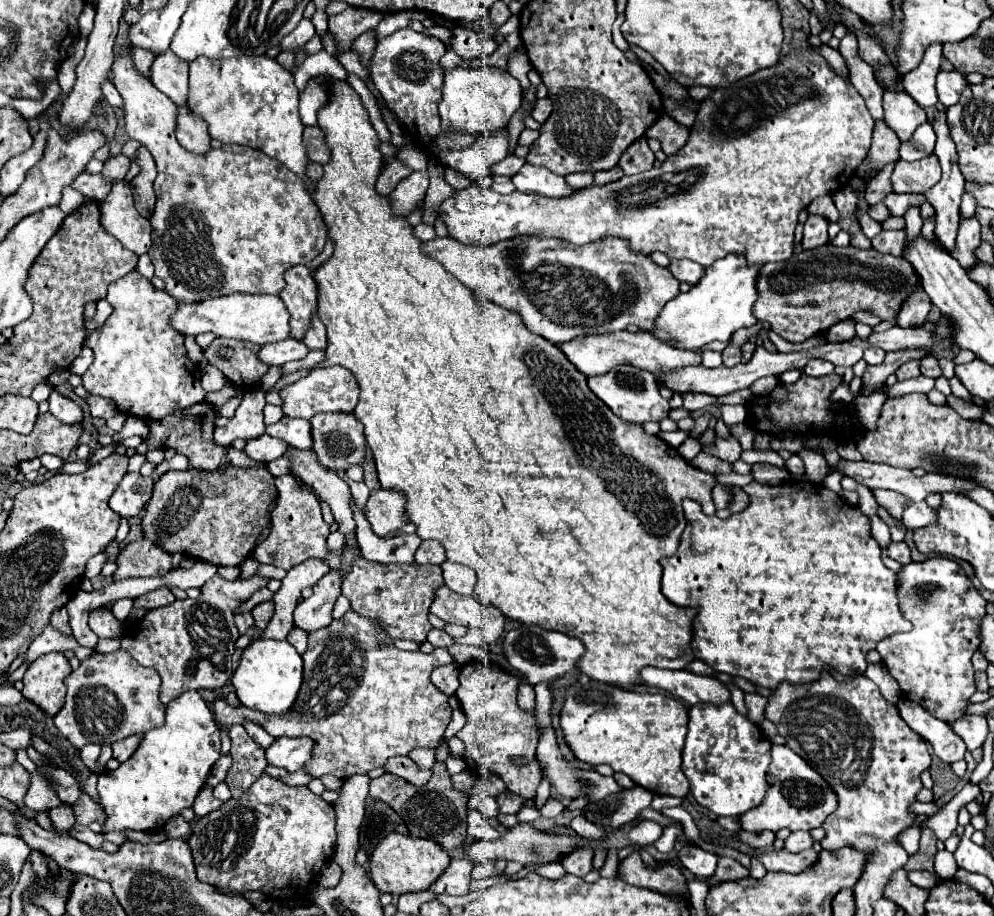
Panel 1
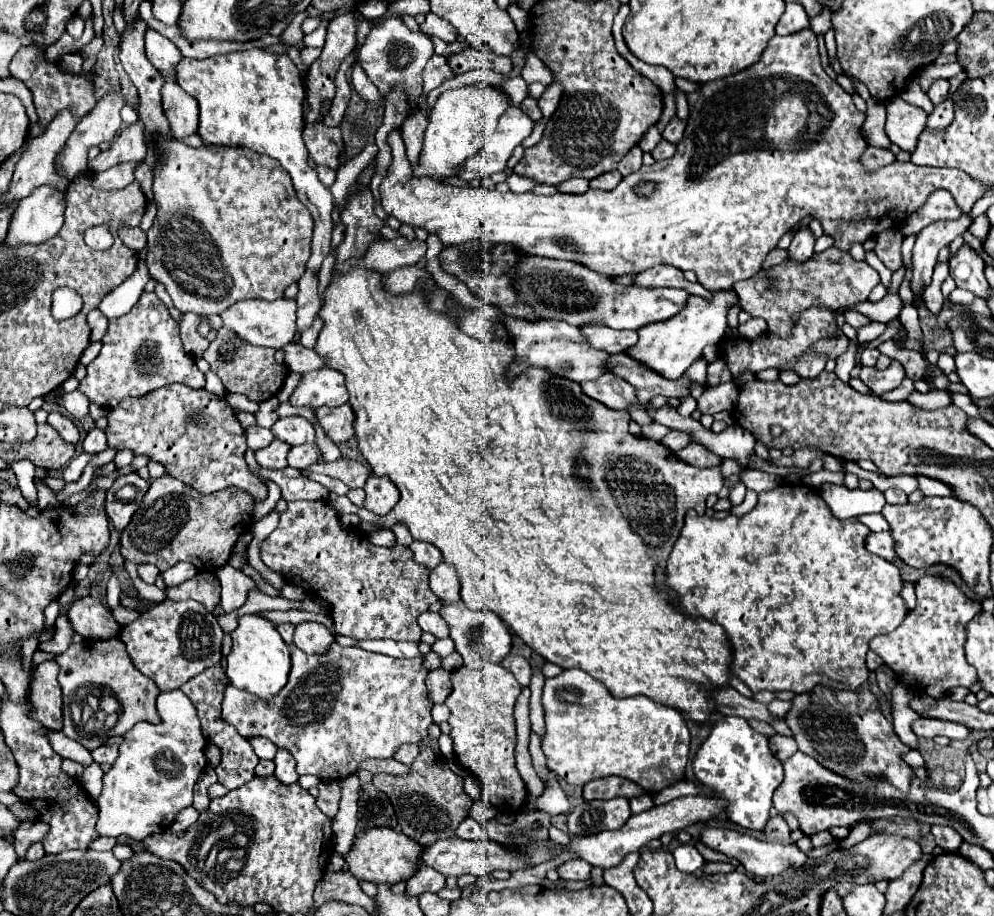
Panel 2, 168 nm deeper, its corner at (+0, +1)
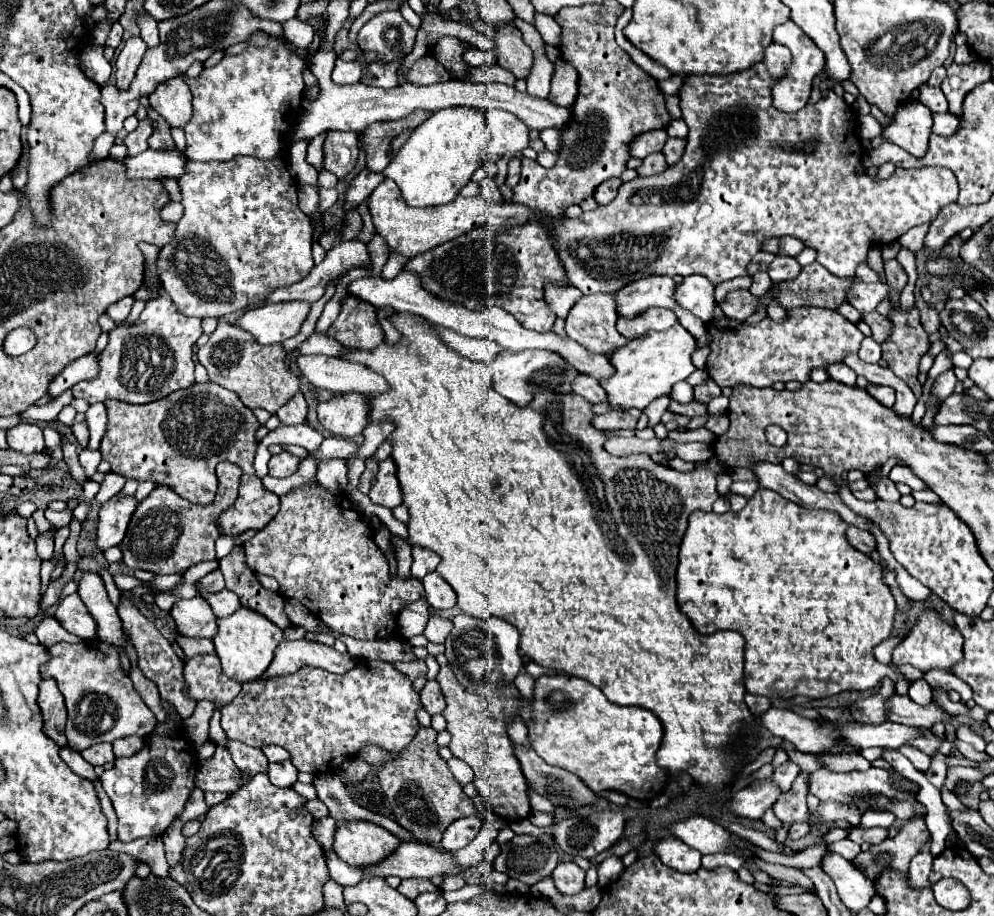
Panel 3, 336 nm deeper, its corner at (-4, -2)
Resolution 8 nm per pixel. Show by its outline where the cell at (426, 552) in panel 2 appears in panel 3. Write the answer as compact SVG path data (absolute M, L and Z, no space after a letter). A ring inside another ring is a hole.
M415 546L413 548L413 566L411 566L411 576L413 578L423 578L425 574L433 572L439 564L439 556L427 548L421 548L421 546Z

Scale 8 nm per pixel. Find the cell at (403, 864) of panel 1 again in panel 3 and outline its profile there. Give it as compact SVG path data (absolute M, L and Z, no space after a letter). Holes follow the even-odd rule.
M353 820L337 824L333 850L349 866L363 868L367 864L381 862L389 852L399 846L399 842L399 838L377 824Z

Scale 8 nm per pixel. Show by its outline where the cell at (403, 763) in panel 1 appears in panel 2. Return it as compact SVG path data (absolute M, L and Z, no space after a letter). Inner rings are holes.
M367 759L359 765L359 769L367 769L371 773L391 773L391 775L405 775L411 771L409 765L399 763L395 759Z

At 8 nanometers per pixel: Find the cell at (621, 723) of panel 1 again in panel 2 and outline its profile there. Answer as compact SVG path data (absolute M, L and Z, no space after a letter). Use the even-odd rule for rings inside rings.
M565 669L561 675L553 679L545 679L543 687L543 709L545 709L545 739L543 739L543 753L547 757L547 765L553 773L567 783L585 785L593 779L619 775L625 779L635 781L645 789L645 793L655 795L657 791L683 781L685 767L689 761L689 729L681 717L681 713L673 707L665 707L649 697L627 697L617 699L613 697L603 683L593 679L581 669Z

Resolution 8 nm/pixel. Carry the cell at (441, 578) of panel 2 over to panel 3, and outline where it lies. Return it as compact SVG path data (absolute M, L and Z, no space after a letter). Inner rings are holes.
M429 572L421 582L423 582L423 588L425 588L427 602L433 608L445 610L445 608L455 606L455 590L437 572Z

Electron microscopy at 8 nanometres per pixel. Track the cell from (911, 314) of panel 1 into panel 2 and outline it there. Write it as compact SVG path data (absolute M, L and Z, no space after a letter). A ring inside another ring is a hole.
M961 215L955 221L939 221L927 225L919 231L915 247L913 247L913 277L911 277L911 291L917 299L923 299L925 287L931 285L933 267L937 263L937 253L941 247L951 243L957 235L965 233L971 225L969 215Z

